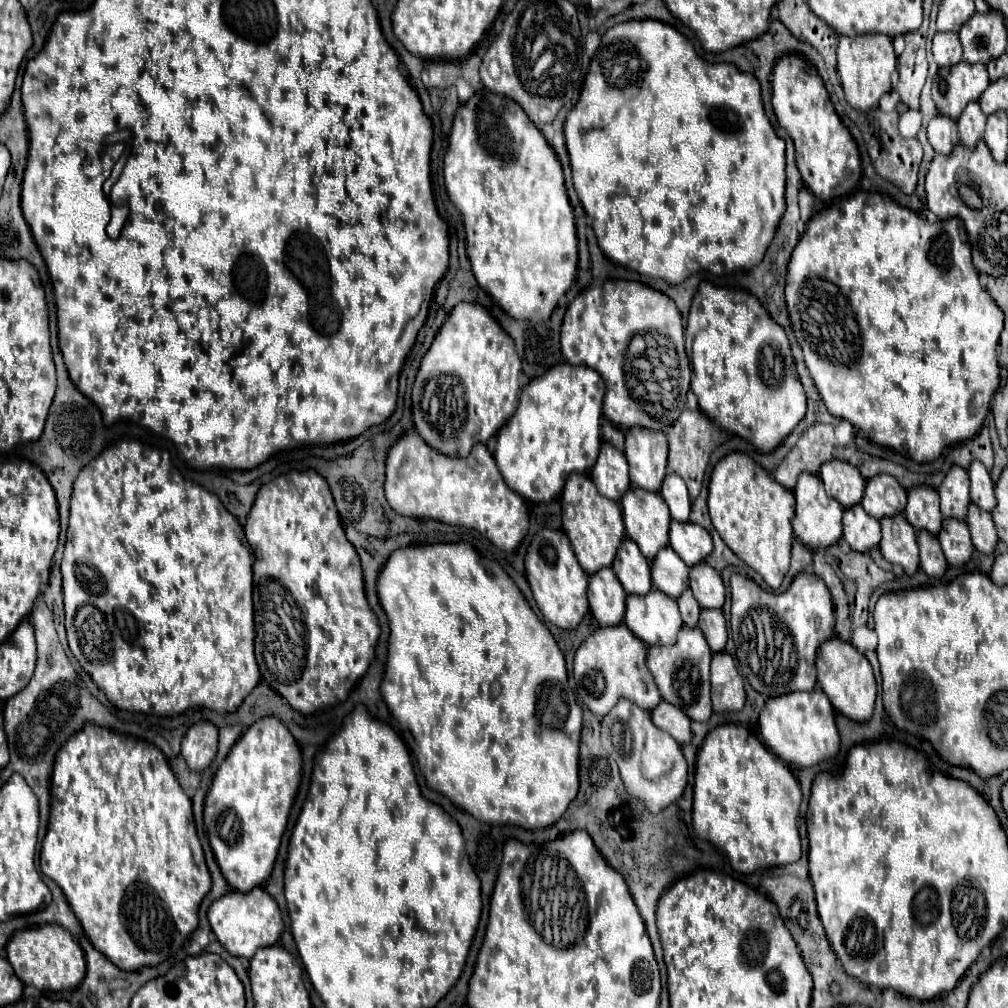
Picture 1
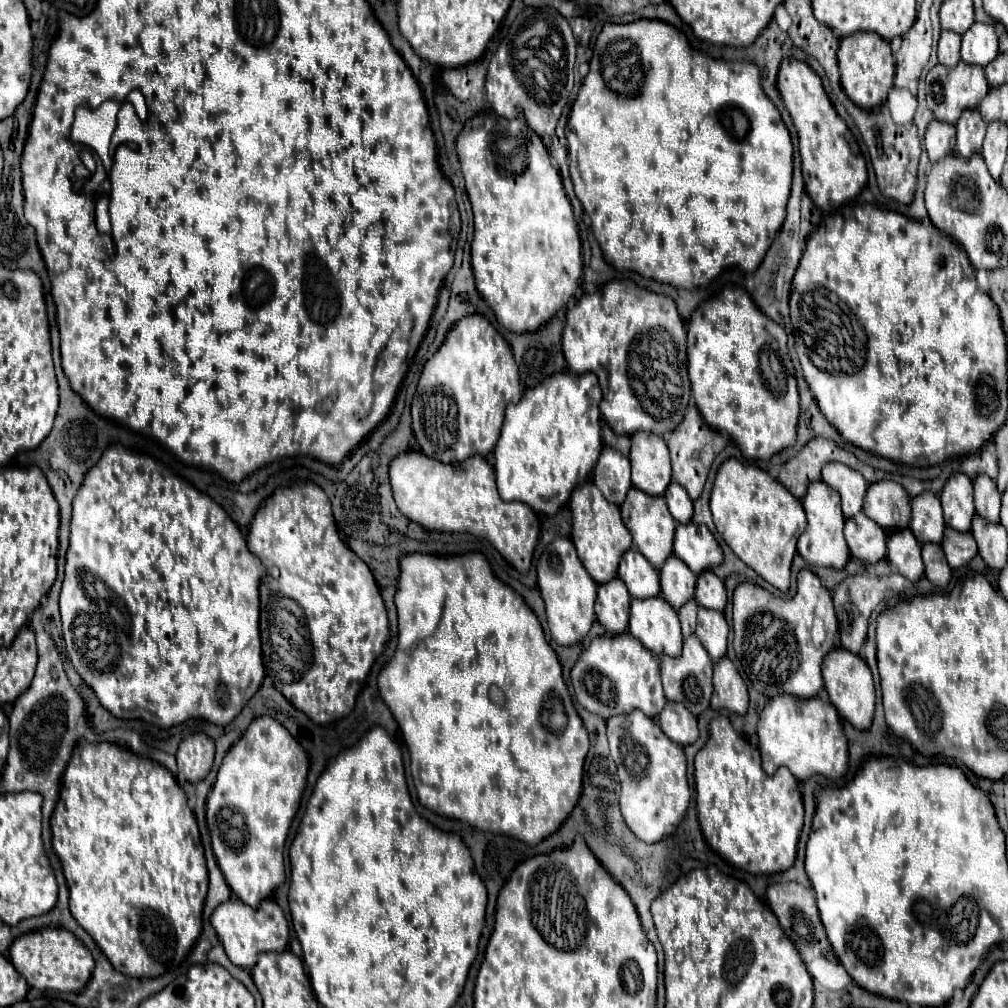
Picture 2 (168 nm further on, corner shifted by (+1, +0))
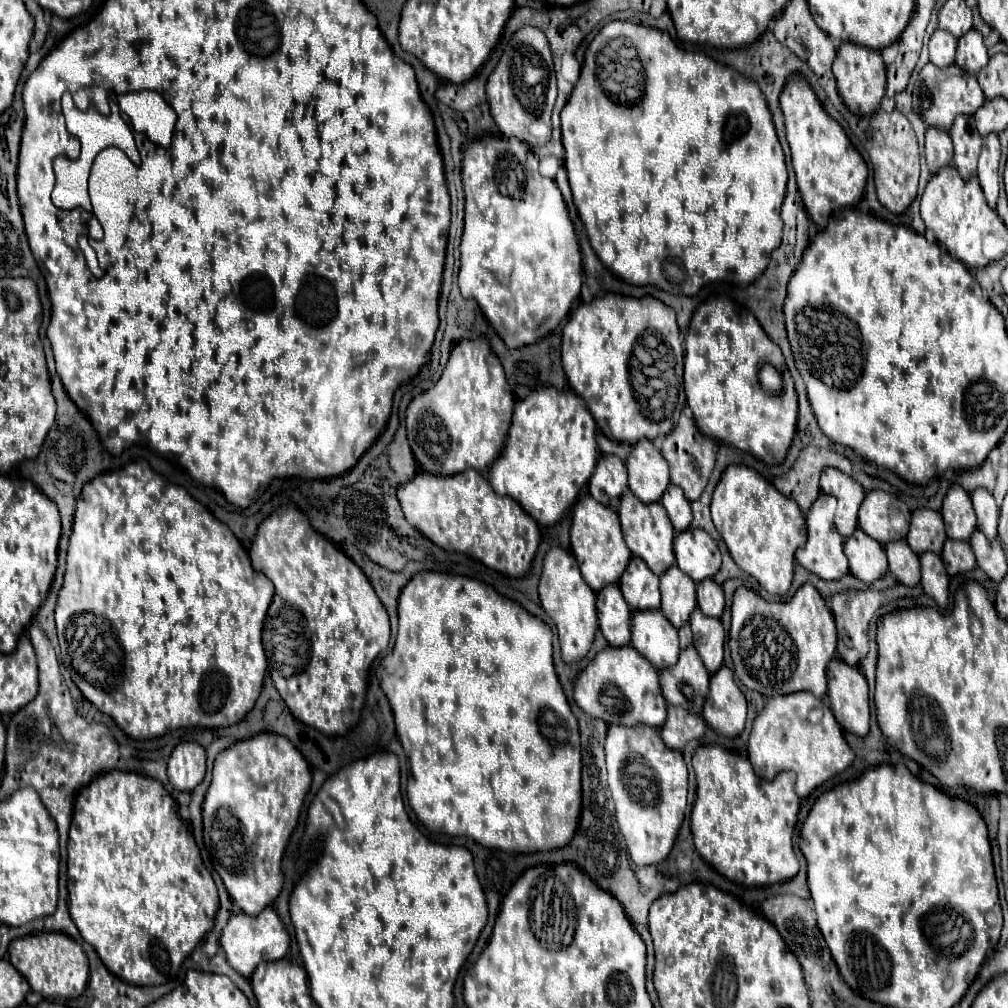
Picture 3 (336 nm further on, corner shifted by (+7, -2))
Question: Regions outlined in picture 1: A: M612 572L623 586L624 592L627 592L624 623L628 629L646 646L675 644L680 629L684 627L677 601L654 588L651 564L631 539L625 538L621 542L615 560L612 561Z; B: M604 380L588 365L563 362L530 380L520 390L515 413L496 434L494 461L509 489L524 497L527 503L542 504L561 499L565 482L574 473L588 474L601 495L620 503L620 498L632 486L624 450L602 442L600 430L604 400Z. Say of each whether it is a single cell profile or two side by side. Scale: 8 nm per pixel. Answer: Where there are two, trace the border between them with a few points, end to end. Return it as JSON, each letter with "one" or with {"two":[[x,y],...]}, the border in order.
{"A":{"two":[[653,588],[641,595],[635,593],[627,594]]},"B":{"two":[[602,442],[596,461],[589,474]]}}

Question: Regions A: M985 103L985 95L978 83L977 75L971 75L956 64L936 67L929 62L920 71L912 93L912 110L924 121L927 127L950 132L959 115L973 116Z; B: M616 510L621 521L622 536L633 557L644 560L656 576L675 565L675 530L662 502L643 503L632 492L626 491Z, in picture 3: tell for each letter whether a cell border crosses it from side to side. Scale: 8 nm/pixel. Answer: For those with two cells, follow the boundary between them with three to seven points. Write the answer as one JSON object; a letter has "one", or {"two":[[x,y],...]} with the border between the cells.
{"A":"one","B":"one"}

